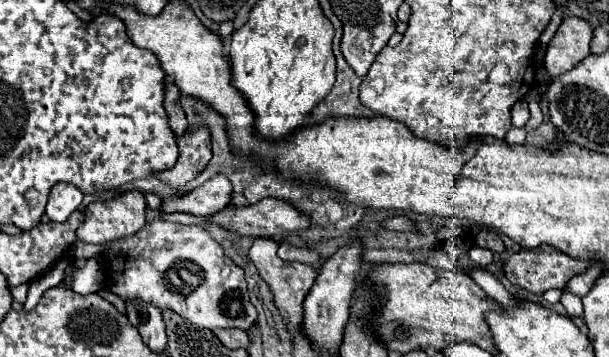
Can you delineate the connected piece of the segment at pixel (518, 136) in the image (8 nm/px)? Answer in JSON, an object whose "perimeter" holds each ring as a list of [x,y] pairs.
{"perimeter":[[[511,128],[511,130],[507,132],[505,140],[507,140],[509,146],[517,146],[517,144],[523,144],[523,142],[525,142],[525,136],[527,136],[525,128]]]}

